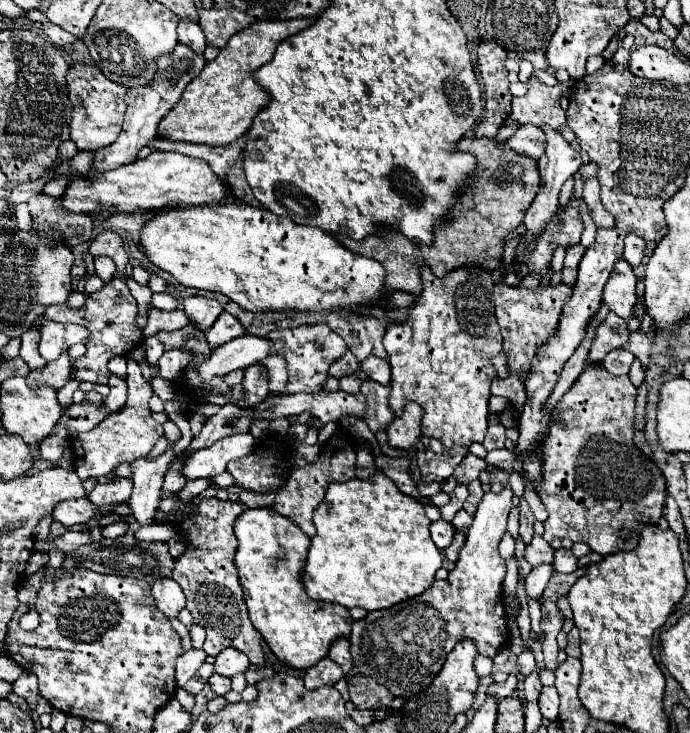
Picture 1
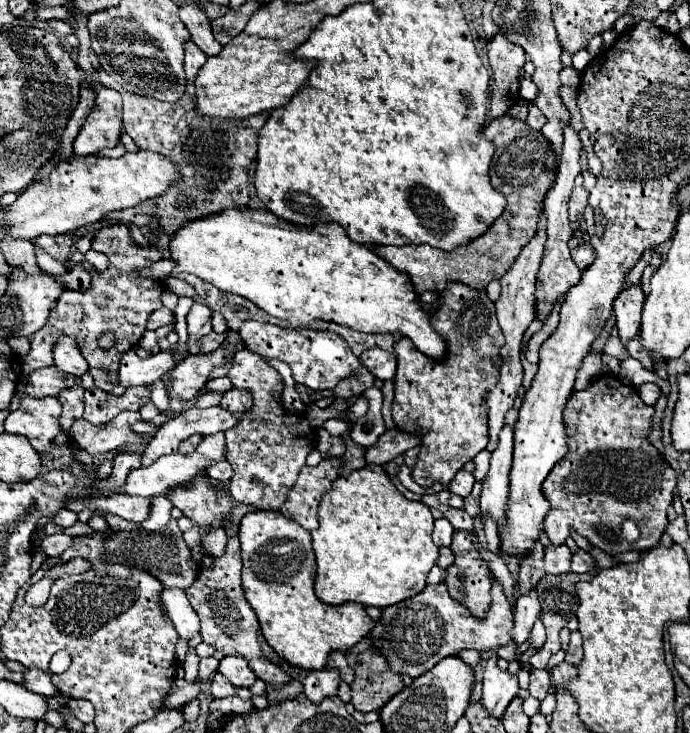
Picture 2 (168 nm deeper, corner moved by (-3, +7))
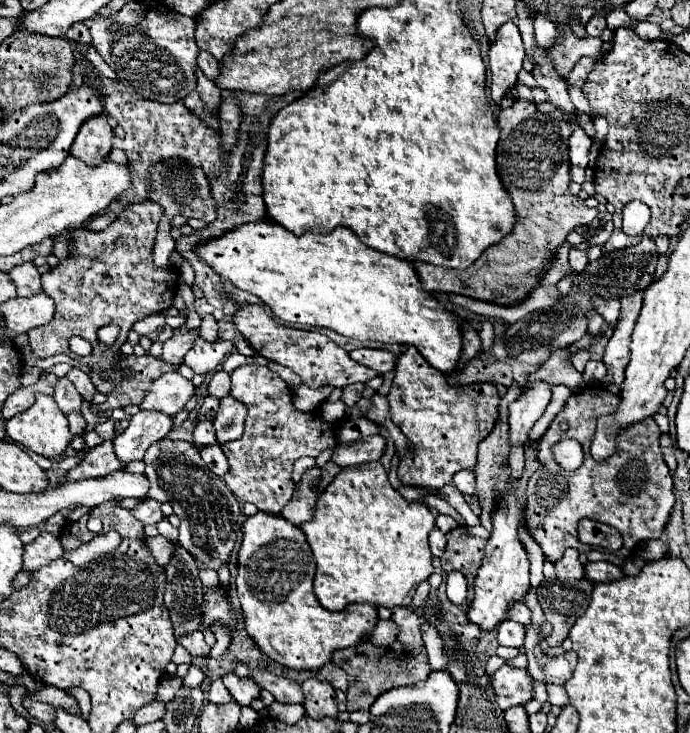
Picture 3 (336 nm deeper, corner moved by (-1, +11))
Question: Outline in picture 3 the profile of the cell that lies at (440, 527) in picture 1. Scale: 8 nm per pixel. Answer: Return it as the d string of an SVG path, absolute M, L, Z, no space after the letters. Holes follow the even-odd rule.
M437 527L429 533L429 545L431 545L431 553L435 555L435 557L441 557L441 553L443 553L443 549L445 549L445 545L447 545L447 537L443 535L443 531L439 531Z

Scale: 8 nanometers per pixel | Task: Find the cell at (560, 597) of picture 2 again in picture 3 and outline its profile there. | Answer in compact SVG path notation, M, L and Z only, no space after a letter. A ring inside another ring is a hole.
M543 581L537 587L537 599L547 621L553 625L551 635L545 641L549 647L555 647L563 643L577 615L583 615L587 609L591 601L591 581Z

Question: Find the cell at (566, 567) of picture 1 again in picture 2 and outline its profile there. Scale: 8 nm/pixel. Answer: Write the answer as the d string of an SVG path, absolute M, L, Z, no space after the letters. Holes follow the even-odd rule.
M579 549L579 551L573 555L571 569L573 569L573 573L589 573L589 571L595 569L595 559L593 559L589 553L585 553L585 551Z

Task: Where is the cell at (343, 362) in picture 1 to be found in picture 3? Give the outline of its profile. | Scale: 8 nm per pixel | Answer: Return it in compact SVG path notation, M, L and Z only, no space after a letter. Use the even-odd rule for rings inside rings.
M351 383L347 387L343 387L343 395L341 395L341 401L351 407L355 405L361 397L363 397L363 389L365 389L365 383Z

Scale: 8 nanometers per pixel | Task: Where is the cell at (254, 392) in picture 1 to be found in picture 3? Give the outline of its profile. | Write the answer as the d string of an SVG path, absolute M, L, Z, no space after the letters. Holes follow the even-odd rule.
M227 395L219 403L219 411L215 417L215 433L219 443L227 443L239 439L243 435L243 423L247 417L247 407L239 399Z

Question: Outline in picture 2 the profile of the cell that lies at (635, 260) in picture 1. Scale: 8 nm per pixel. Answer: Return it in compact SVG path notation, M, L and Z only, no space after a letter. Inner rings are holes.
M645 251L643 253L643 259L641 261L637 261L637 265L627 273L627 277L625 277L625 285L623 285L623 289L629 289L629 287L633 287L633 285L639 285L641 283L641 273L643 273L643 269L649 265L649 257L651 257L651 253L653 251Z

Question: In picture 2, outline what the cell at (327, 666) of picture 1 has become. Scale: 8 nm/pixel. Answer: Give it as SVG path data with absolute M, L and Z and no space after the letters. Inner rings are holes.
M321 669L321 671L311 671L305 681L305 697L311 703L321 703L325 697L337 695L339 687L339 671L337 669Z

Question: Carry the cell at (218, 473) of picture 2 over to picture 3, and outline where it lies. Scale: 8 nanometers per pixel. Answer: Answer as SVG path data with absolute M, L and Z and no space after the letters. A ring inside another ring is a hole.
M215 443L215 445L209 445L207 449L201 449L199 453L201 453L201 457L203 457L205 465L207 465L207 467L209 467L209 469L211 469L215 475L223 477L223 475L227 473L227 469L229 469L229 463L227 463L227 457L223 455L223 451L221 451L219 443Z

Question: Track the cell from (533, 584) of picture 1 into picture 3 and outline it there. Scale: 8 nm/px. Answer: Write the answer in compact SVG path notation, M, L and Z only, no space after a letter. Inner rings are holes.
M505 619L503 625L499 625L499 645L507 647L521 647L525 637L525 627L513 619Z

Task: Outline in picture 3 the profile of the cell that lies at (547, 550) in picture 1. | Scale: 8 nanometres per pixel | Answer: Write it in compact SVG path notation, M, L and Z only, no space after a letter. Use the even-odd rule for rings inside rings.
M567 549L565 555L555 561L555 571L557 571L557 579L565 581L565 579L583 579L583 565L577 559L579 551L575 549Z

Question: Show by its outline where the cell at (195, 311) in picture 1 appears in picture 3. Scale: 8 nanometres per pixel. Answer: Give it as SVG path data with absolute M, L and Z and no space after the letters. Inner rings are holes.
M201 335L195 337L193 347L185 355L185 363L195 371L195 373L211 373L227 353L233 353L233 343L229 341L215 341L207 343Z

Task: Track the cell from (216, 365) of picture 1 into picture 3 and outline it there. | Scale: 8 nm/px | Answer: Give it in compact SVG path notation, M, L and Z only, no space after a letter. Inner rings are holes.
M169 371L163 377L155 379L155 385L151 385L147 397L139 407L163 413L179 413L193 395L193 381L185 379L179 371Z

